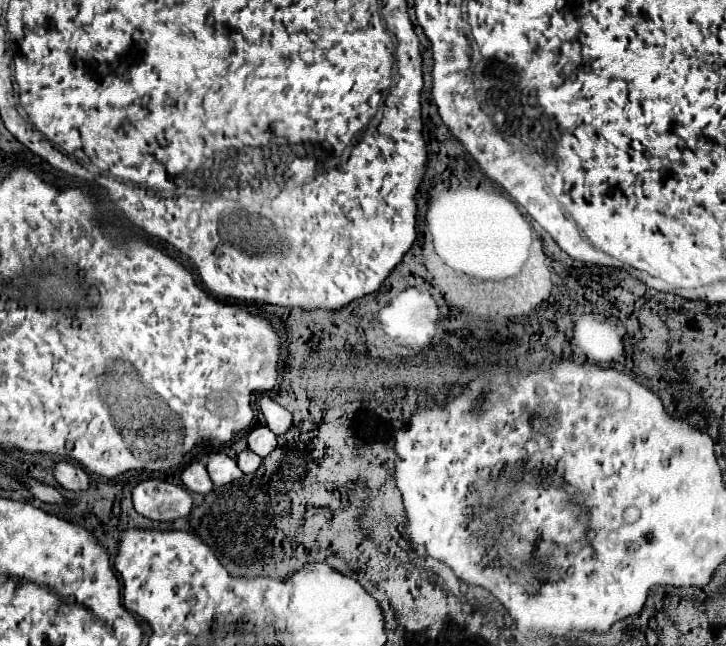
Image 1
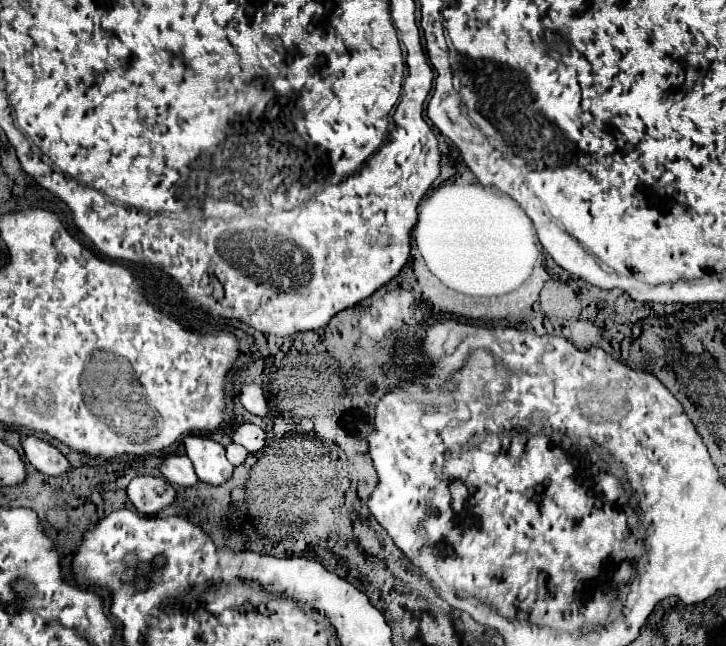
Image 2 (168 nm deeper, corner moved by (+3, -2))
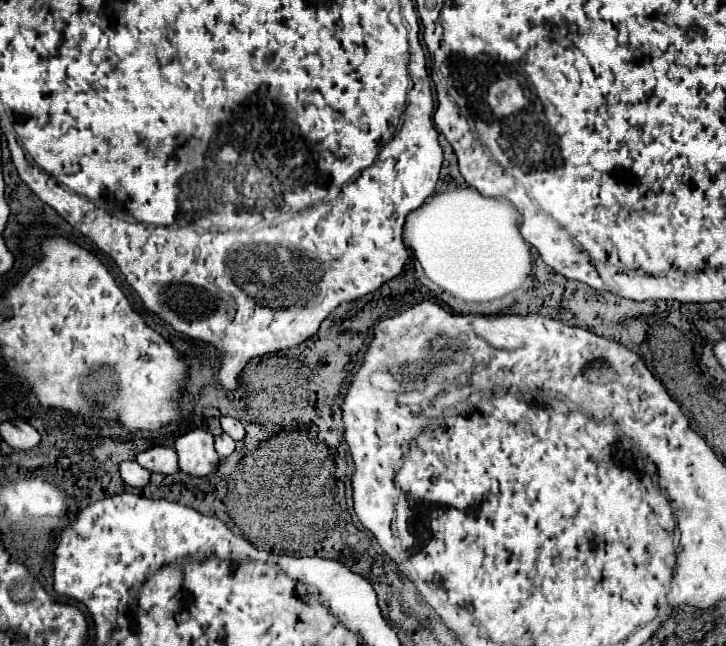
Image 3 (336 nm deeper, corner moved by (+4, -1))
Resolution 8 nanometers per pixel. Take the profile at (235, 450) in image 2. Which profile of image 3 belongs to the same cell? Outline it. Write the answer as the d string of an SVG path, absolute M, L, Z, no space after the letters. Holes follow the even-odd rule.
M221 434L221 436L215 438L215 450L217 450L219 456L229 456L235 450L235 440L227 434Z

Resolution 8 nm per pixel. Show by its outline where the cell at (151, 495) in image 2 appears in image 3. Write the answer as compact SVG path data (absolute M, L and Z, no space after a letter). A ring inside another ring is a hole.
M125 460L119 464L119 472L121 472L121 478L129 484L129 486L147 486L149 484L149 476L151 472L145 470L143 466L139 466L135 460Z

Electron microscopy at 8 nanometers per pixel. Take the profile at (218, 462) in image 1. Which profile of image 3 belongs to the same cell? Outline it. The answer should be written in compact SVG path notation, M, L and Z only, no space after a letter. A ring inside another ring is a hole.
M201 428L189 430L175 440L179 470L191 476L209 476L219 464L219 454L213 448L213 436Z

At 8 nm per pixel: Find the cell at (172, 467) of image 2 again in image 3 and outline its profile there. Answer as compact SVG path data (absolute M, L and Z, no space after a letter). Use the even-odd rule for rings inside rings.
M153 446L145 452L139 452L135 458L143 468L149 472L161 472L161 474L173 474L179 470L177 466L177 456L173 448L165 446Z

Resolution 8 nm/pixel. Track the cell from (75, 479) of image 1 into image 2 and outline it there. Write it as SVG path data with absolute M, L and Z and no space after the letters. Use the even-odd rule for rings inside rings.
M26 437L26 439L22 439L22 445L24 445L26 459L40 473L44 473L48 477L58 477L58 475L64 475L66 471L70 471L68 459L56 447L48 445L46 441L36 439L36 437Z

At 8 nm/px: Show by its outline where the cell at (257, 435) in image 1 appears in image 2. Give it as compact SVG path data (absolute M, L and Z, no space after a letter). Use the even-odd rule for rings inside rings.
M252 423L240 425L234 431L232 439L234 439L234 443L246 447L250 453L256 453L256 451L260 451L266 445L266 433L258 425L252 425Z

